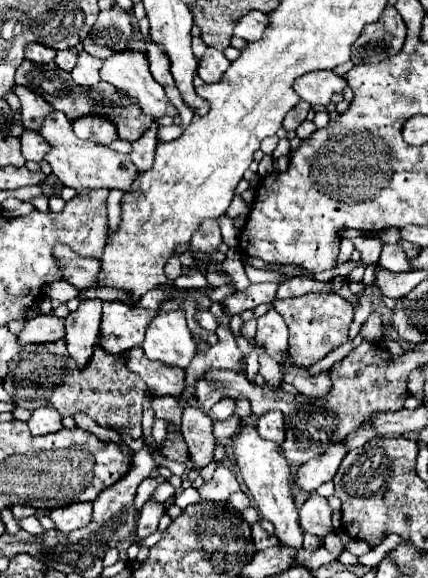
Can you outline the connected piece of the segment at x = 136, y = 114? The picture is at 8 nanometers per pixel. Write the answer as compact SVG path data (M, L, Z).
M24 60L20 64L20 68L16 70L16 84L30 88L32 92L36 92L38 96L42 96L44 100L48 100L54 110L62 110L70 120L76 120L80 116L86 116L88 112L104 112L106 116L112 116L114 124L118 126L118 134L122 140L134 142L138 140L152 124L150 116L144 116L140 112L140 108L136 108L134 100L128 100L126 96L120 96L120 92L116 92L116 88L112 88L112 84L96 84L96 88L80 88L76 84L72 84L72 76L64 70L60 70L54 62L52 64L34 64L30 60Z

